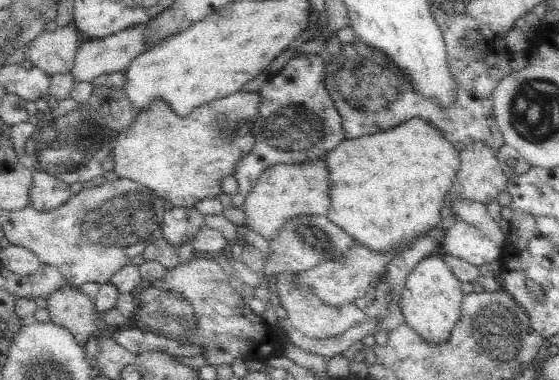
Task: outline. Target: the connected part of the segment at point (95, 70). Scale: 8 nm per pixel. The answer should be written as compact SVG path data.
M149 22L121 30L116 34L101 39L85 39L73 61L73 66L69 69L69 73L75 82L91 82L98 76L109 74L115 71L123 71L129 62L133 61L137 56L145 52L145 31Z

